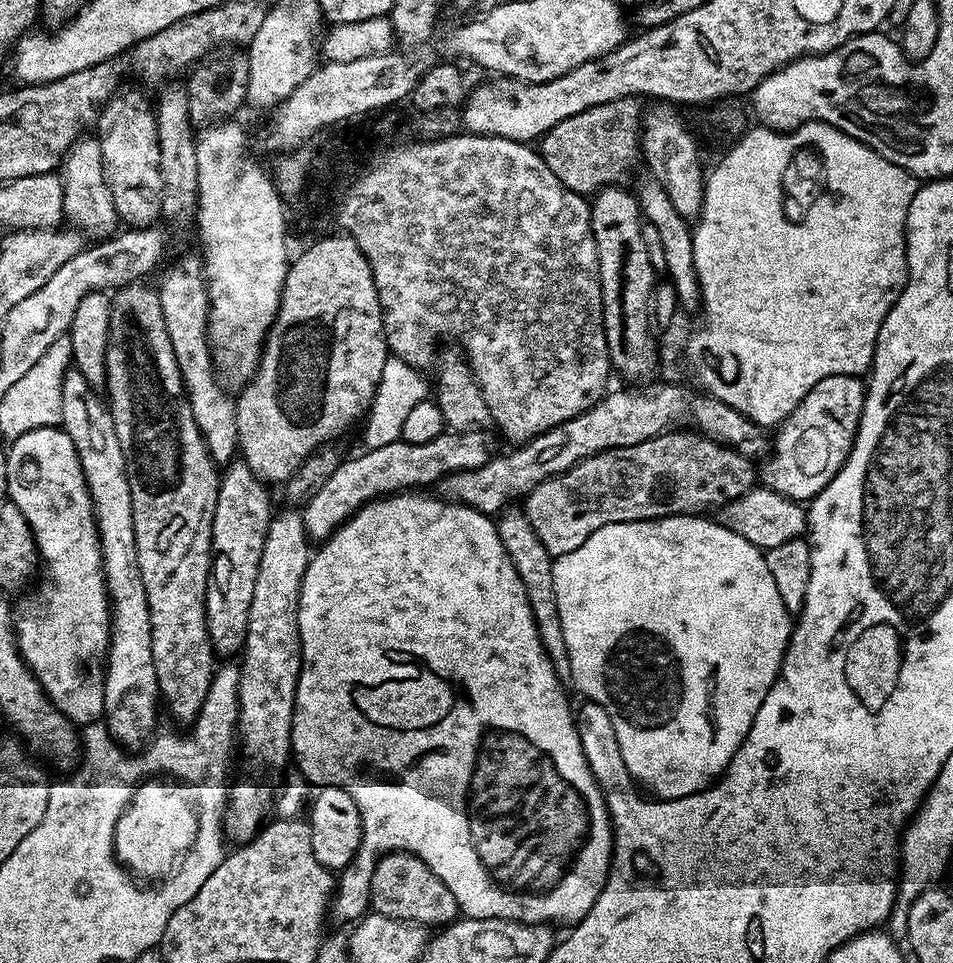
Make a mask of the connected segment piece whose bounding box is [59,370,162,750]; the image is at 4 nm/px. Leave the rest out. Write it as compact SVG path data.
M69 370L62 382L62 414L59 427L74 442L82 466L88 493L92 495L92 509L96 512L96 528L100 532L100 553L104 559L104 580L108 586L108 598L112 610L112 634L106 653L106 671L103 673L104 706L108 733L125 750L140 750L153 739L156 728L156 703L161 703L158 674L154 674L154 646L150 626L150 606L146 602L146 586L142 582L142 570L138 570L138 546L134 538L134 510L128 481L128 463L122 454L122 442L114 430L114 422L105 397L82 378L82 374Z

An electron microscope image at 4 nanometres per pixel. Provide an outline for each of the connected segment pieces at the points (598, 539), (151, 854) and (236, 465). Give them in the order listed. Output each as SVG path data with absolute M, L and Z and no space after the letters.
M677 514L675 516L662 516L659 520L631 520L625 524L602 526L598 530L594 530L594 534L590 534L590 538L586 538L586 542L582 542L582 546L578 546L578 550L570 550L570 554L555 557L552 562L554 598L558 598L558 618L562 618L562 634L566 637L566 650L570 658L570 683L581 692L581 697L584 700L598 702L604 707L606 714L610 714L610 722L614 726L614 734L618 738L618 746L622 750L622 762L626 762L626 770L630 770L632 779L637 785L643 786L645 784L652 791L649 793L653 797L662 800L677 800L683 796L700 792L713 783L727 768L729 762L734 758L738 746L742 746L742 742L754 722L754 714L758 714L758 706L762 706L770 686L776 681L777 674L780 673L780 667L788 649L788 640L792 637L794 627L793 617L786 610L778 592L773 589L770 570L764 565L764 552L750 542L746 542L746 538L742 538L742 534L734 534L734 530L722 527L715 519L704 519L708 518L700 514Z
M148 780L141 783L134 791L130 804L125 808L115 826L116 859L133 877L167 877L177 862L188 851L197 834L197 816L195 805L180 794L177 783L168 780Z
M237 458L223 469L218 490L218 502L214 510L212 523L212 565L206 586L206 622L208 633L212 639L213 649L221 657L232 658L244 647L246 630L250 622L250 606L254 602L254 582L258 582L258 566L262 558L262 546L266 538L266 530L274 515L272 500L268 497L269 485L257 478L248 463Z

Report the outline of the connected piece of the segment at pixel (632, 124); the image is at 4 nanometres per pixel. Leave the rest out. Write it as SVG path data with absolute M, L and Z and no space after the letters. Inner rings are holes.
M634 96L602 102L582 114L574 114L544 133L538 140L540 157L554 170L558 182L581 194L595 194L602 188L625 183L628 171L642 156L641 101Z

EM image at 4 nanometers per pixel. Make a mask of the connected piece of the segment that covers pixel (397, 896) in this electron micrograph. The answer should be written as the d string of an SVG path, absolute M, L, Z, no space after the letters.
M388 852L380 857L374 866L374 878L370 878L368 894L371 911L409 924L447 926L461 915L458 902L454 894L450 894L446 882L442 882L422 858L409 852Z

